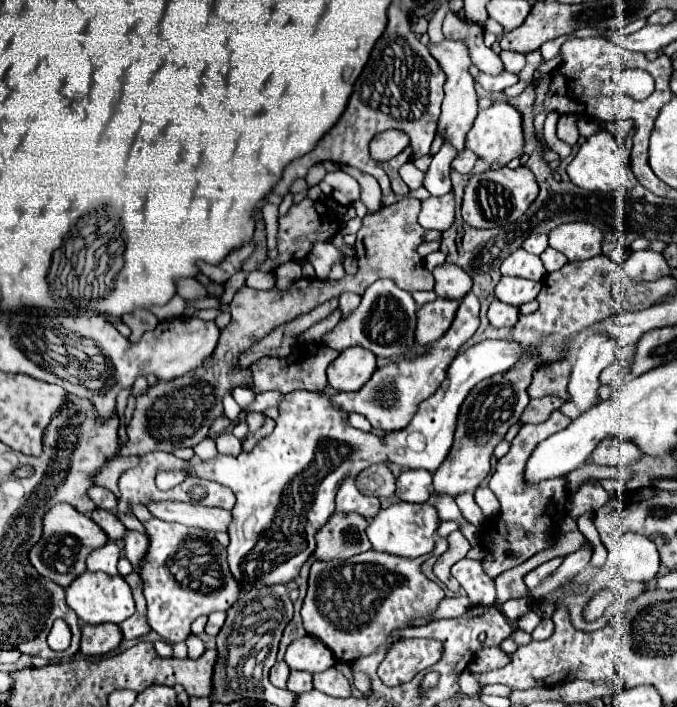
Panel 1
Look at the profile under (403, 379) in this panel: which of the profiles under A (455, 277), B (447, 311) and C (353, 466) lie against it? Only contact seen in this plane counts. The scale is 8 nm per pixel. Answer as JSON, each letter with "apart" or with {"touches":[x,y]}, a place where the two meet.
{"A":{"touches":[464,295]},"B":{"touches":[449,326]},"C":{"touches":[422,401]}}

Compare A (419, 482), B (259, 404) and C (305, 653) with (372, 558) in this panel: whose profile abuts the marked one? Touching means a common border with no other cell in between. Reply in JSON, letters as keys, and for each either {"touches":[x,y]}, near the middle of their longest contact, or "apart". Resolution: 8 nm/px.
{"A":"apart","B":"apart","C":{"touches":[325,645]}}

